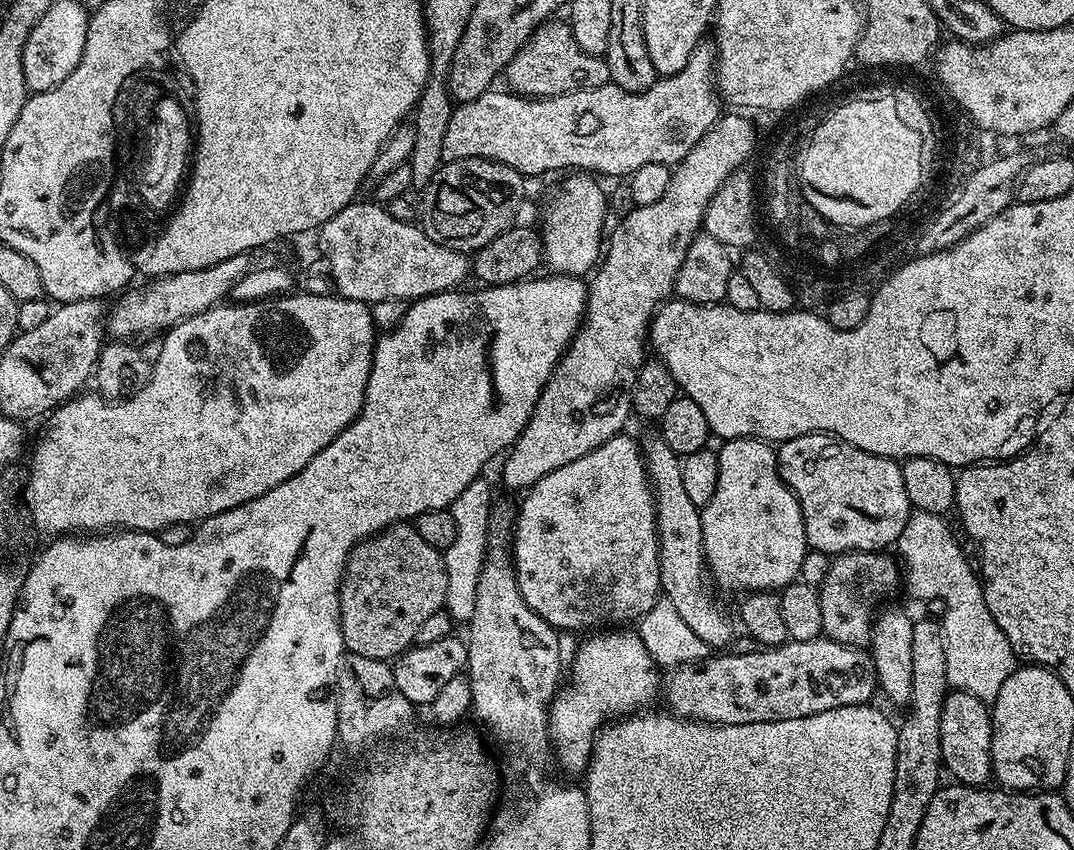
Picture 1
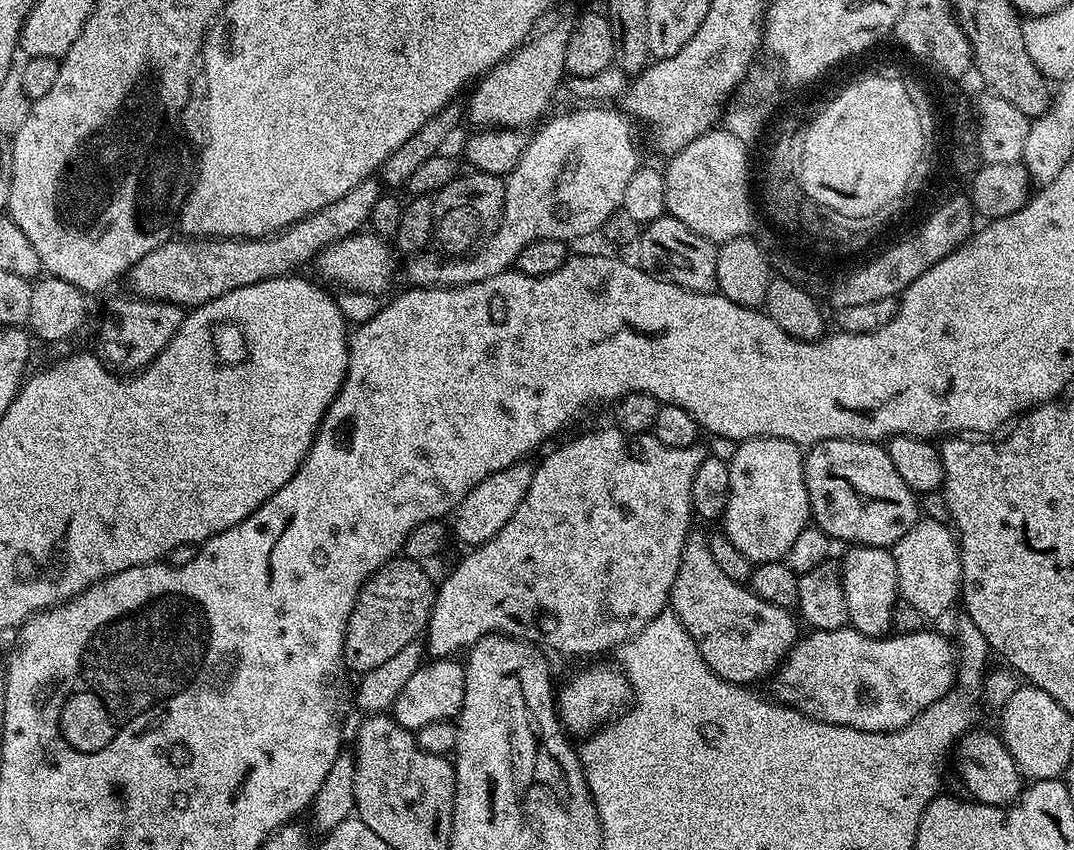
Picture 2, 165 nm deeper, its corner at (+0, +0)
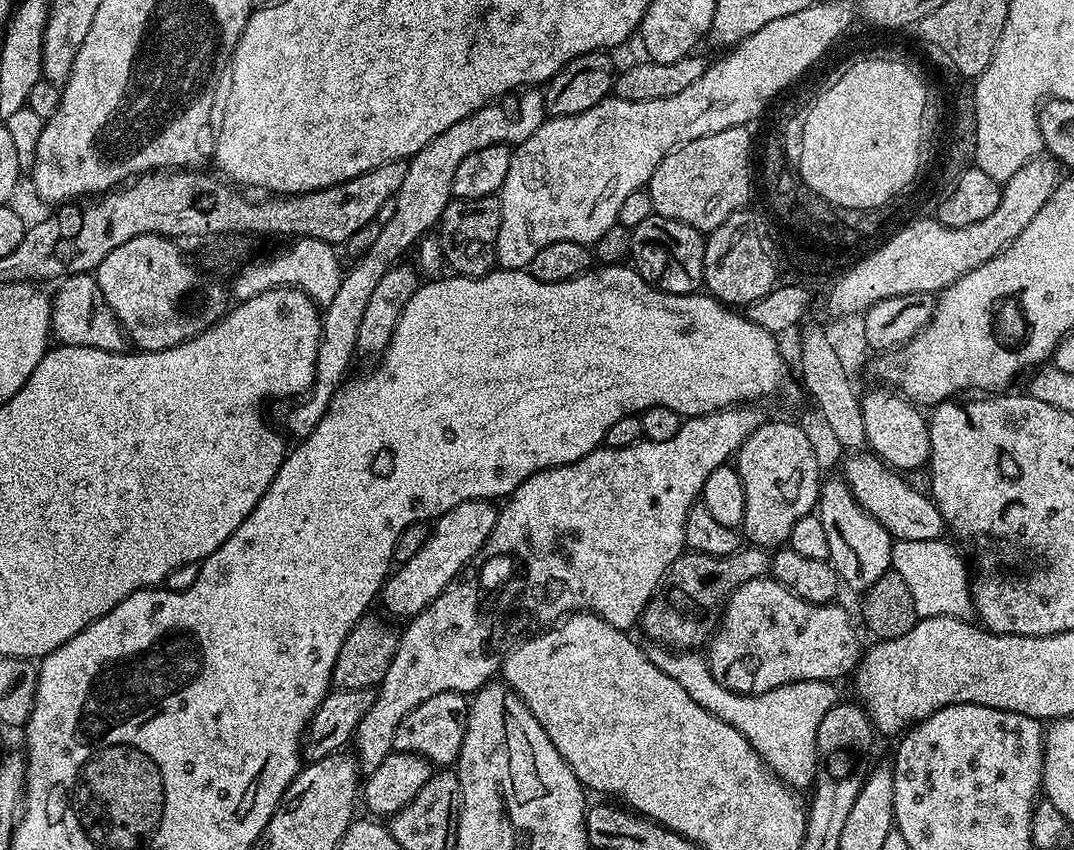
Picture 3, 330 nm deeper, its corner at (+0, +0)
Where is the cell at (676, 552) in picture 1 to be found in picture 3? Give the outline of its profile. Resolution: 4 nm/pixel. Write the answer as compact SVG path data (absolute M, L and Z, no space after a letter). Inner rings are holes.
M771 578L746 582L746 586L738 586L738 590L734 590L728 597L719 616L715 631L706 645L708 668L719 684L740 692L743 696L757 696L799 680L831 682L839 676L851 677L856 665L860 663L860 636L852 625L851 614L840 605L840 602L806 602L798 598L798 594L786 590L786 586Z

